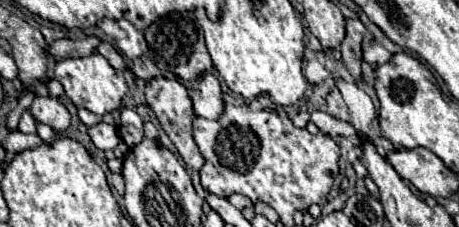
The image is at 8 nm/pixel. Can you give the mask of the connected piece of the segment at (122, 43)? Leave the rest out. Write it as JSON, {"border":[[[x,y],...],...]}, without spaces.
{"border":[[[120,20],[118,22],[120,28],[126,32],[126,38],[122,40],[116,40],[116,46],[120,48],[120,52],[126,56],[126,58],[138,58],[142,56],[142,46],[140,46],[140,32],[128,22],[128,20]]]}

